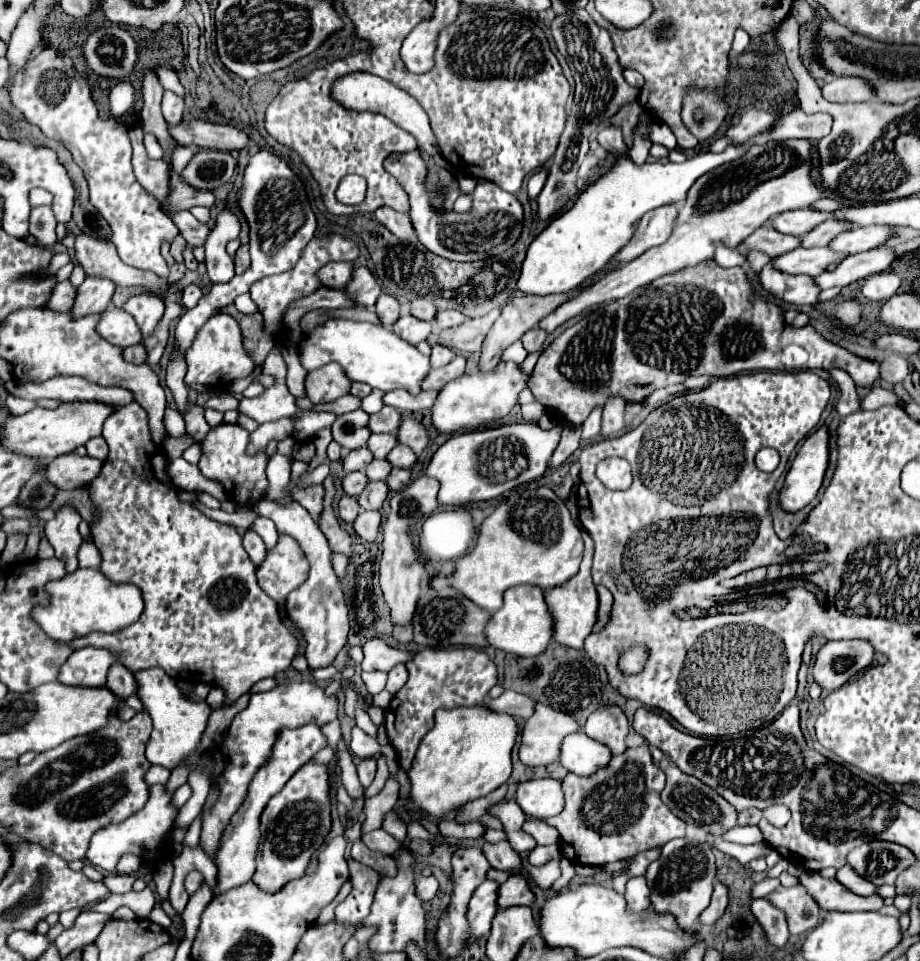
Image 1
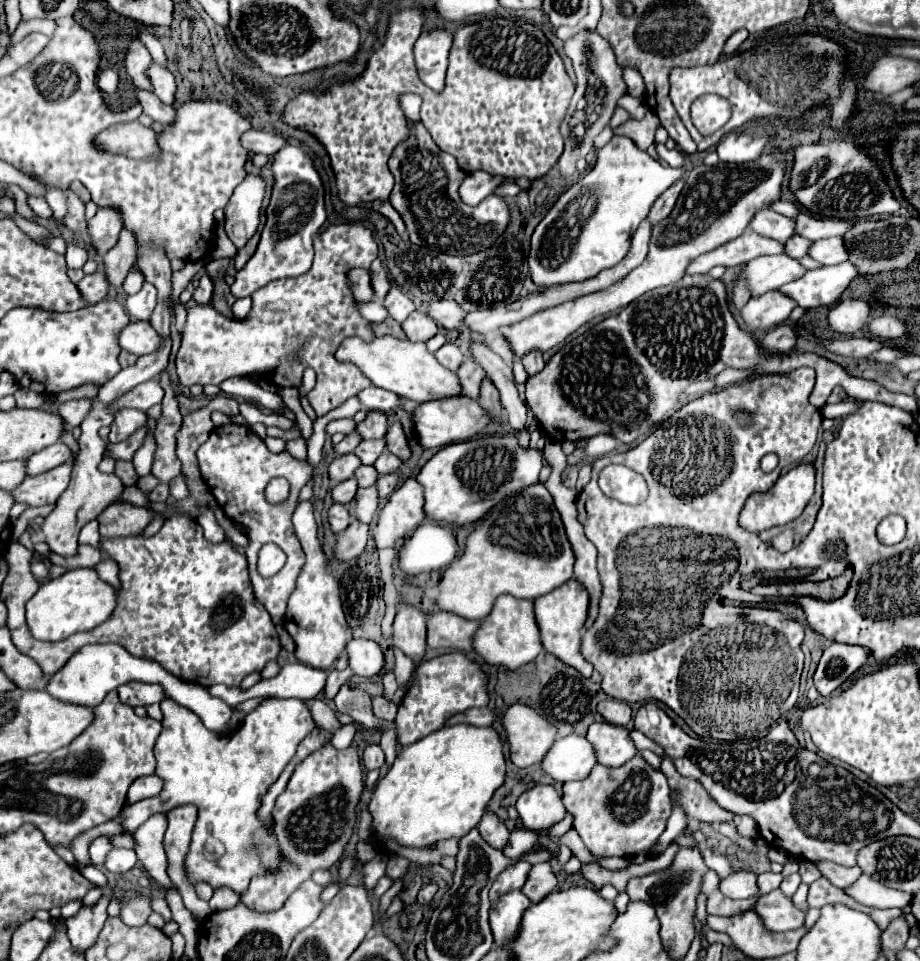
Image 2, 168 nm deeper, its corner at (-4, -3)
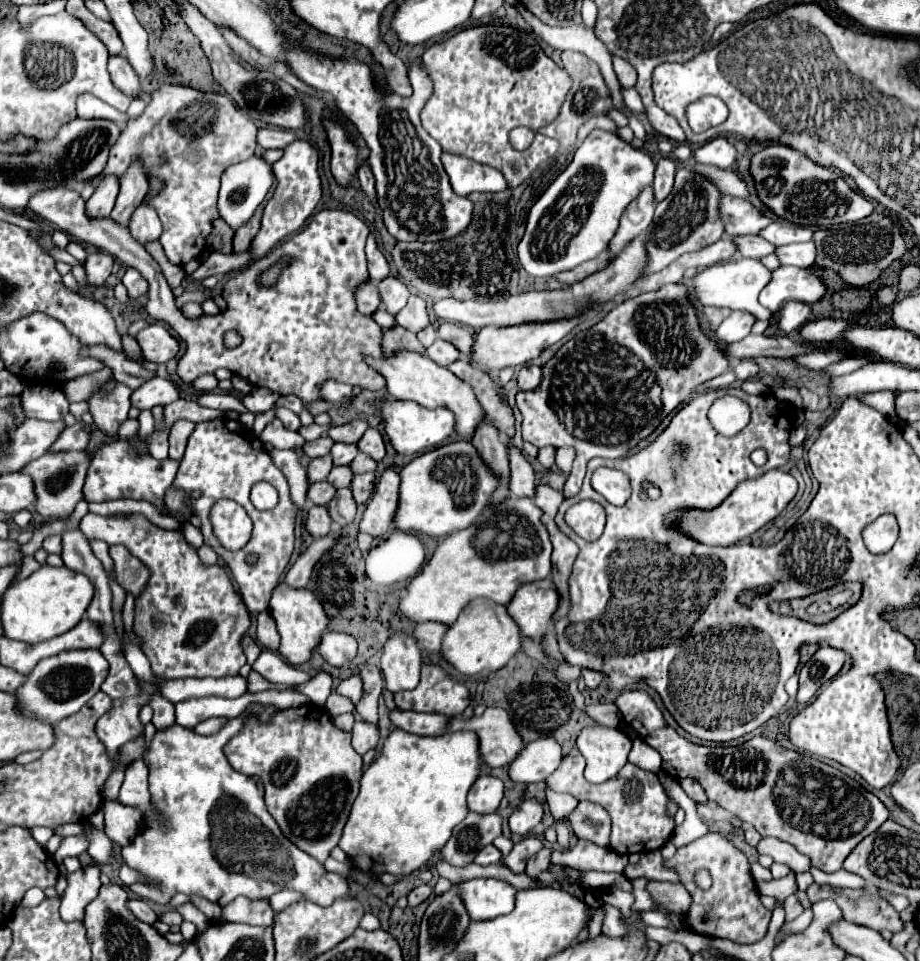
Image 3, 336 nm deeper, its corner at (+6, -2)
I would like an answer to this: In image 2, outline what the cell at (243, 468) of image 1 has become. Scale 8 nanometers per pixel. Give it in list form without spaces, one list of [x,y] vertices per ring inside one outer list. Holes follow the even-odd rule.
[[[232,422],[212,430],[210,438],[198,450],[198,466],[200,466],[206,486],[210,488],[210,492],[214,494],[214,498],[218,502],[218,506],[224,510],[224,514],[232,522],[240,524],[248,536],[248,546],[244,548],[244,554],[248,558],[250,582],[252,582],[256,600],[268,610],[274,624],[282,624],[288,596],[292,594],[296,576],[300,574],[300,566],[304,564],[304,552],[300,548],[300,542],[296,540],[294,526],[292,526],[290,518],[298,506],[298,494],[300,494],[302,486],[312,476],[312,468],[306,462],[292,458],[288,452],[280,452],[280,454],[270,452],[266,448],[264,440],[258,438],[250,426],[232,424]],[[276,476],[282,476],[290,482],[290,498],[284,504],[270,506],[266,502],[264,488]],[[266,542],[278,544],[282,548],[282,552],[286,554],[286,564],[272,578],[262,578],[256,570],[258,550]]]

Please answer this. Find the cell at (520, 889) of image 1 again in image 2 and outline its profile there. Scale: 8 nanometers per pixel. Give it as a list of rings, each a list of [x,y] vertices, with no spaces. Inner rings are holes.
[[[548,862],[544,864],[534,864],[530,874],[528,874],[528,882],[524,884],[522,892],[530,898],[532,904],[540,902],[544,896],[548,896],[554,888],[556,888],[558,880],[552,872],[552,866]]]

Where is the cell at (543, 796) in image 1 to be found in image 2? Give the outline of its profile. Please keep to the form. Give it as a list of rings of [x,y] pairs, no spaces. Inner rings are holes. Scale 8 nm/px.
[[[544,784],[526,790],[518,798],[516,810],[520,814],[522,824],[534,830],[550,828],[566,816],[562,796],[552,786],[544,786]]]

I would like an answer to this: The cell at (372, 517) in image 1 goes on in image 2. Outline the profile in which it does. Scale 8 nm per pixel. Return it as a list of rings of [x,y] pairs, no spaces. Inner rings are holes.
[[[352,520],[350,526],[336,536],[334,562],[346,562],[362,554],[366,548],[366,540],[368,540],[368,524]]]

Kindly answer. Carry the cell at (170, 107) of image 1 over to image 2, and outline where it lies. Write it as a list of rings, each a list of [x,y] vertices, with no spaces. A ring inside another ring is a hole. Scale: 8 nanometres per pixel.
[[[152,62],[152,66],[148,68],[148,76],[154,88],[154,94],[164,102],[164,104],[172,104],[174,102],[174,94],[176,94],[176,82],[172,72],[166,66],[160,66],[156,62]]]

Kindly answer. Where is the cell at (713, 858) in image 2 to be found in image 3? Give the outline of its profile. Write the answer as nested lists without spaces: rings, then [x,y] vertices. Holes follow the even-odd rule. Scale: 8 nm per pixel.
[[[708,833],[696,839],[694,843],[678,849],[676,859],[666,861],[666,865],[674,867],[680,873],[682,885],[688,889],[688,893],[694,899],[690,911],[686,913],[686,925],[690,931],[696,931],[700,935],[724,937],[736,943],[756,943],[766,935],[772,911],[760,903],[758,891],[752,887],[750,865],[744,853],[738,851],[728,839],[716,833]],[[698,869],[710,871],[712,875],[710,891],[702,891],[694,883],[694,873]]]

